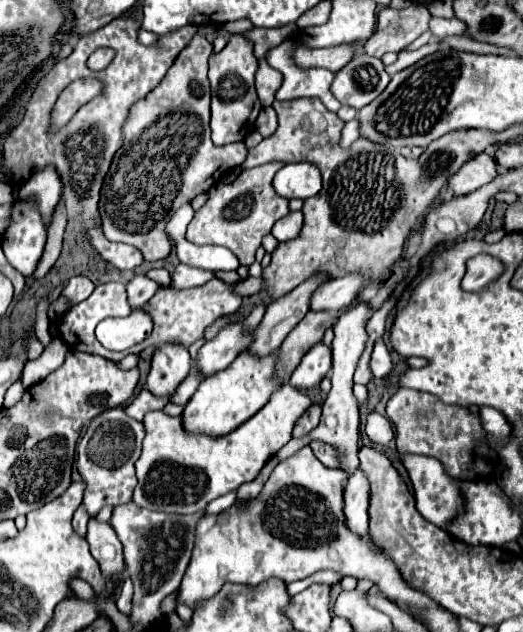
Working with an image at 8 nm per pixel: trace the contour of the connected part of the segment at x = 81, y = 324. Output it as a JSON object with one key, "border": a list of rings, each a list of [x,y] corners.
{"border":[[[109,282],[109,284],[101,284],[101,286],[97,286],[97,290],[87,298],[87,300],[83,300],[83,302],[79,302],[77,306],[73,306],[65,316],[63,316],[63,324],[65,324],[65,328],[69,328],[69,332],[75,336],[75,348],[79,348],[79,350],[85,350],[85,352],[89,352],[89,354],[97,354],[97,356],[103,356],[103,358],[109,358],[109,360],[113,360],[113,362],[119,362],[119,360],[123,360],[125,356],[129,356],[131,352],[129,350],[125,350],[125,352],[111,352],[111,350],[107,350],[107,348],[103,348],[101,344],[99,344],[99,340],[95,338],[95,326],[101,322],[101,320],[105,320],[107,316],[129,316],[129,312],[131,312],[131,306],[129,306],[129,302],[127,302],[127,292],[125,292],[125,286],[123,284],[119,284],[119,282]]]}

